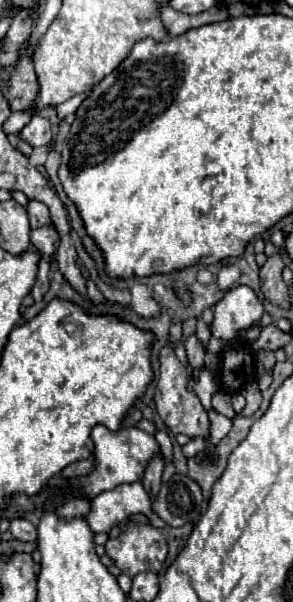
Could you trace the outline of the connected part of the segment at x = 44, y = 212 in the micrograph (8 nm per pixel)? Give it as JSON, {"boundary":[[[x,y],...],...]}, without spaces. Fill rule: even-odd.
{"boundary":[[[29,201],[27,213],[29,213],[31,227],[49,227],[49,225],[51,225],[49,209],[47,209],[43,203],[39,203],[39,201]]]}

